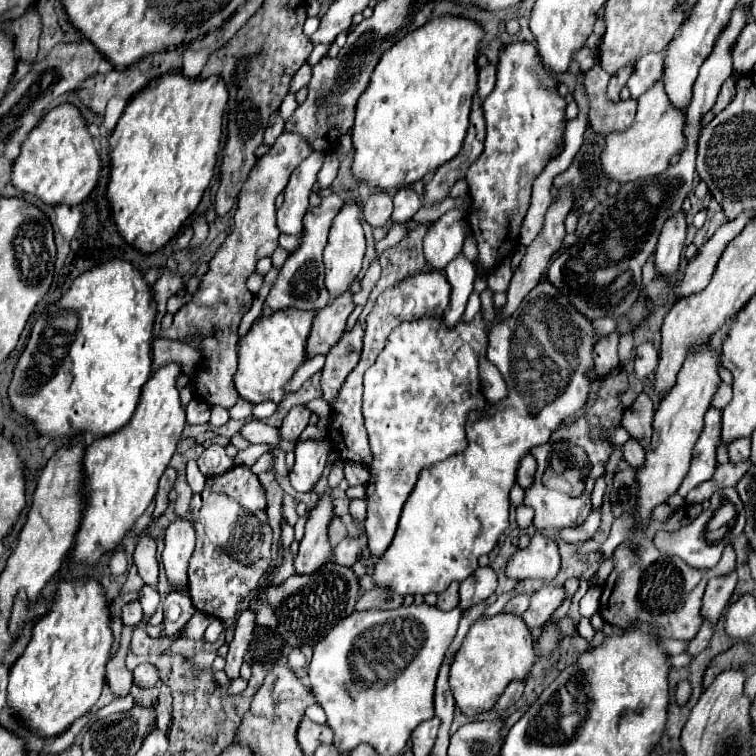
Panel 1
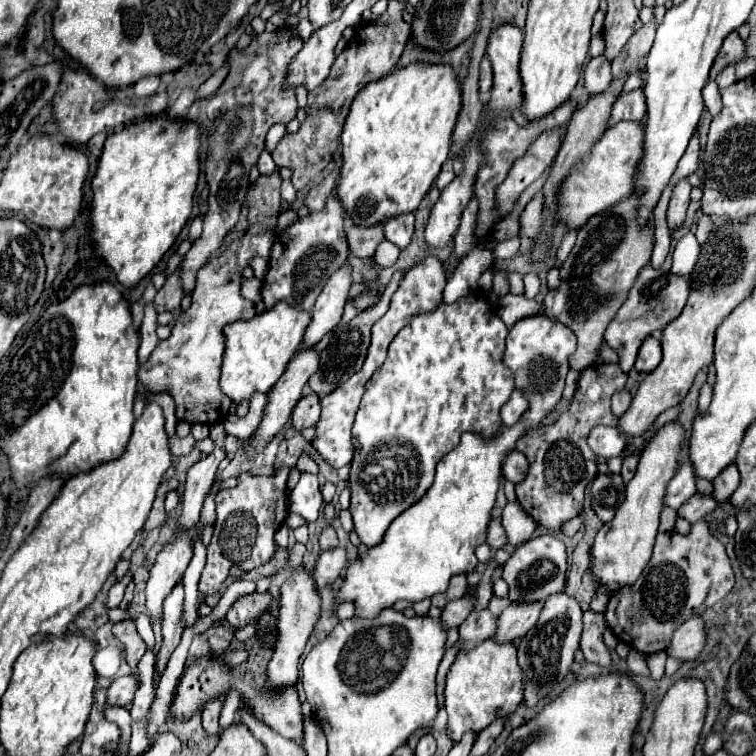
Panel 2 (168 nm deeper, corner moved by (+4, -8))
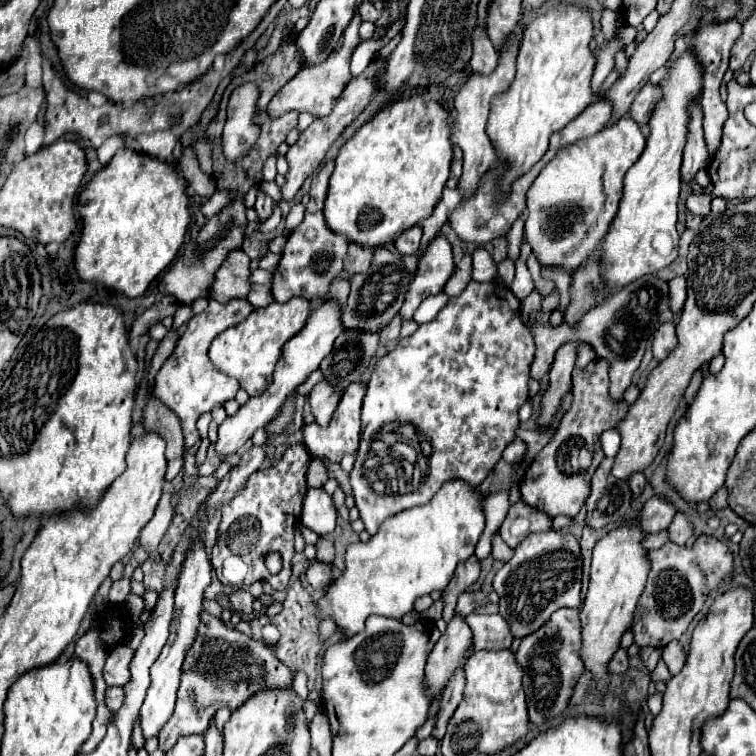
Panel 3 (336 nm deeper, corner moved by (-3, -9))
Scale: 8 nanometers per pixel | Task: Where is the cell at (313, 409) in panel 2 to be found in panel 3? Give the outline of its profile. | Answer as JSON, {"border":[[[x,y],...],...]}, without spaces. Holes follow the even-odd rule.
{"border":[[[321,380],[309,394],[311,412],[315,414],[315,420],[319,426],[327,426],[337,404],[341,400],[341,392],[335,386],[329,386],[329,382]]]}

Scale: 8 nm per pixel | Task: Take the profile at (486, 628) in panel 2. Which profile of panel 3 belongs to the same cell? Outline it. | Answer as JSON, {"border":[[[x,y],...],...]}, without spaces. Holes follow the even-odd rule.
{"border":[[[459,670],[459,674],[447,684],[447,688],[443,692],[441,706],[439,706],[439,712],[437,712],[437,722],[435,722],[435,728],[431,732],[433,738],[437,738],[437,740],[443,738],[447,722],[453,716],[455,708],[459,706],[459,702],[463,698],[463,688],[465,688],[465,678],[463,678],[463,670]]]}

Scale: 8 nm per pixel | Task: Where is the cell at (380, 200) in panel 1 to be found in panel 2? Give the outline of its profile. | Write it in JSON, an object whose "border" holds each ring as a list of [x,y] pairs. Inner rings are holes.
{"border":[[[354,225],[350,231],[348,231],[348,245],[350,245],[350,251],[358,257],[370,257],[374,255],[378,243],[382,243],[386,237],[384,237],[384,231],[382,231],[382,225],[374,225],[374,227],[360,227],[360,225]]]}

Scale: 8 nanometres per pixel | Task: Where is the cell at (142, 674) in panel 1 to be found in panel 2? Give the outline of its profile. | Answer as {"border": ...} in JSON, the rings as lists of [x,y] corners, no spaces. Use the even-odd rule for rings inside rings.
{"border":[[[128,675],[128,677],[118,677],[114,683],[108,687],[108,705],[128,705],[134,699],[134,693],[138,691],[140,683]]]}

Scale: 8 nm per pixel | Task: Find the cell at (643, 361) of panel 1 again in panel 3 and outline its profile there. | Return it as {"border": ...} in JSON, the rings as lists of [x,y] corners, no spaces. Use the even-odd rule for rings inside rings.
{"border":[[[665,322],[661,324],[655,334],[653,334],[653,356],[657,360],[667,358],[667,354],[677,346],[677,334],[675,334],[675,324]]]}

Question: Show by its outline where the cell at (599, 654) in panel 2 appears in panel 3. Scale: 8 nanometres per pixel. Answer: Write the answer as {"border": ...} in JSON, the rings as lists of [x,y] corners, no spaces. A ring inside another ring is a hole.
{"border":[[[617,650],[617,654],[613,656],[613,660],[611,660],[609,668],[611,668],[611,672],[613,672],[613,674],[625,674],[625,672],[627,672],[627,668],[629,668],[629,656],[627,656],[627,652]]]}

